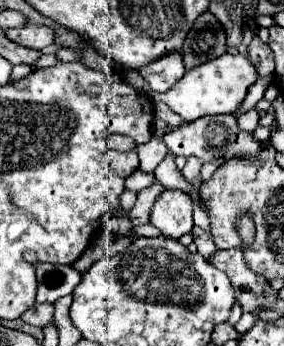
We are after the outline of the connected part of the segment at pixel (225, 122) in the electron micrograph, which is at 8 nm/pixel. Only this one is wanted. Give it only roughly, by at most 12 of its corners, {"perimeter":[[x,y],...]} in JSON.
{"perimeter":[[233,115],[201,117],[163,137],[169,153],[213,159],[257,155],[263,141]]}

